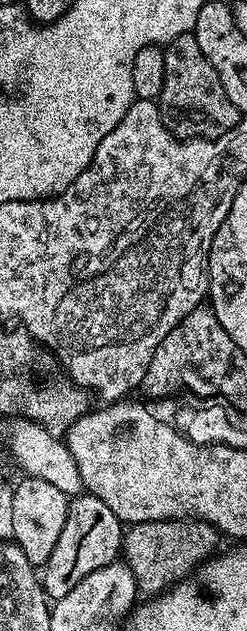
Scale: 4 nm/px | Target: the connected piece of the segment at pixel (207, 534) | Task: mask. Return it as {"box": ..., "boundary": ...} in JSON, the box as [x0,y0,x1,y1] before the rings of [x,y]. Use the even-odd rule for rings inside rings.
{"box":[121,521,219,595],"boundary":[[[145,521],[133,523],[125,530],[121,556],[136,579],[139,594],[157,595],[189,577],[203,561],[219,552],[218,540],[218,529],[207,521]]]}

